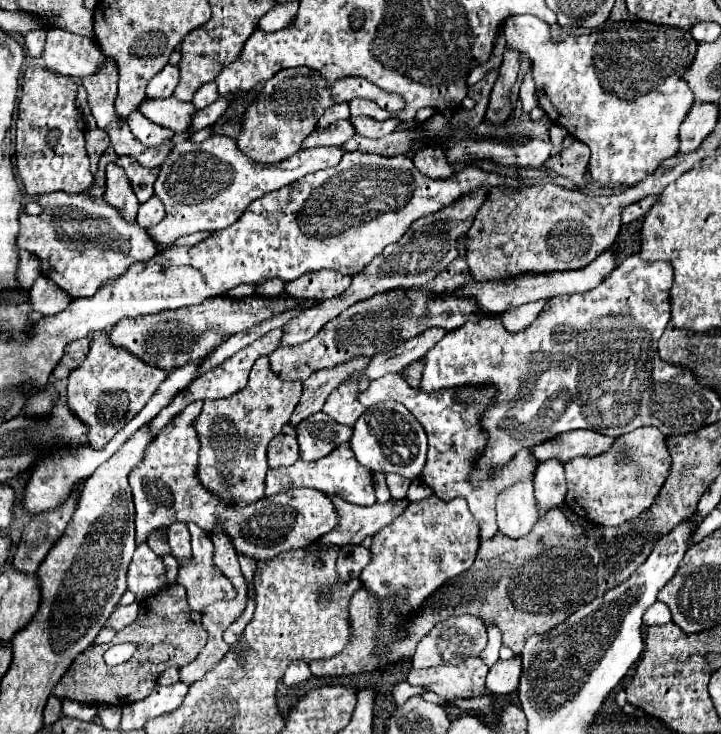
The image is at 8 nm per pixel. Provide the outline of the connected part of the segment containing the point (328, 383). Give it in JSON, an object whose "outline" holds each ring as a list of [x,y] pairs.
{"outline":[[[361,357],[343,365],[337,365],[333,369],[323,369],[311,375],[311,379],[307,379],[307,383],[303,383],[303,395],[301,401],[295,409],[295,413],[291,415],[289,423],[299,423],[303,419],[307,419],[307,415],[313,415],[315,411],[323,409],[323,403],[327,399],[327,395],[331,395],[331,391],[335,391],[335,387],[339,383],[343,383],[343,379],[351,373],[351,371],[363,371],[363,367],[369,363],[369,357]]]}

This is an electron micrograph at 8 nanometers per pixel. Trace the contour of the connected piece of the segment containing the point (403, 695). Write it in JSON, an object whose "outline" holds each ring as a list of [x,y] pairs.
{"outline":[[[402,681],[393,687],[392,694],[393,697],[395,697],[395,703],[397,703],[397,705],[403,705],[409,697],[421,695],[423,691],[425,691],[423,687],[411,687],[407,681]]]}

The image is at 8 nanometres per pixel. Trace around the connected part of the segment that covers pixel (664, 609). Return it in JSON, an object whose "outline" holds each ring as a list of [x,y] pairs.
{"outline":[[[655,601],[643,615],[643,625],[665,625],[671,621],[671,611],[665,603]]]}

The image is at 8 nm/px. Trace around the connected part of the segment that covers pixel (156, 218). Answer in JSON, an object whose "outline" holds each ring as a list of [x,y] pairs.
{"outline":[[[153,195],[147,203],[143,203],[139,207],[139,215],[137,215],[137,223],[139,225],[157,225],[163,221],[165,215],[165,207],[163,203]]]}

